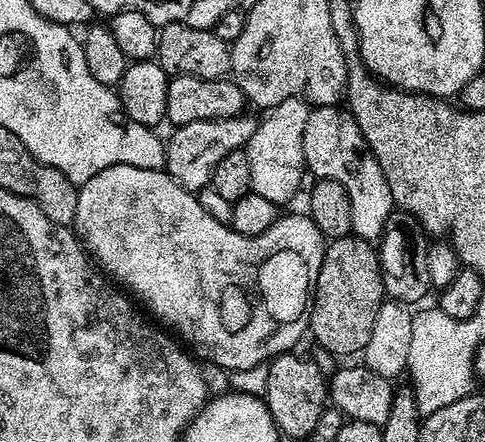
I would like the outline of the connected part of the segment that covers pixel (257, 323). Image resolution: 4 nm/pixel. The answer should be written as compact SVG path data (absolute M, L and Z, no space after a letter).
M110 165L110 169L102 169L102 173L94 173L94 177L90 177L90 181L79 184L78 213L76 214L74 230L80 242L83 243L84 250L121 288L131 292L145 308L148 306L157 315L155 318L165 328L175 332L189 348L197 347L205 355L204 359L207 362L217 363L229 373L250 369L259 363L267 364L276 356L291 352L295 348L292 346L309 330L308 317L312 292L316 285L318 269L322 269L322 257L324 256L326 240L318 229L318 225L314 225L311 215L307 213L301 213L301 215L281 214L274 221L274 225L270 225L270 229L266 229L266 233L246 237L242 233L233 231L229 224L216 221L214 217L210 217L206 210L202 209L197 196L191 191L182 189L182 185L175 183L167 171L163 169L158 171L154 169L138 169L134 165Z

